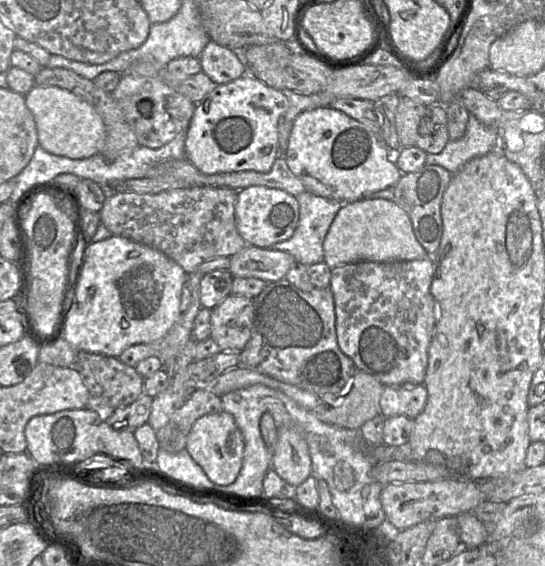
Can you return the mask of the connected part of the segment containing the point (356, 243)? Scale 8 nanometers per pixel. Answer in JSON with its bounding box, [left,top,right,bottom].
[323,199,430,269]

